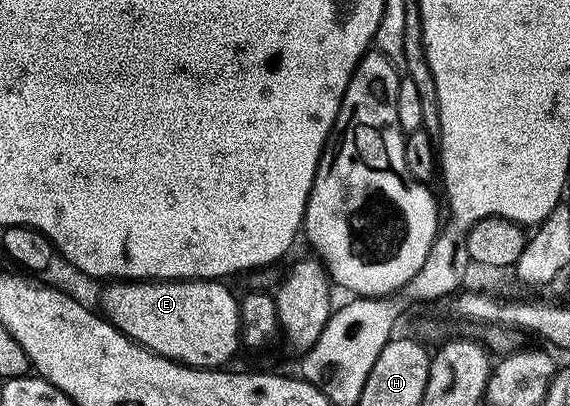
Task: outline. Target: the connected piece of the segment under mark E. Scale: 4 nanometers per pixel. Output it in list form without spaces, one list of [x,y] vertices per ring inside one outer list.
[[[124,280],[121,282],[110,282],[105,285],[106,288],[102,292],[102,308],[101,311],[104,313],[107,320],[110,321],[111,324],[115,324],[116,327],[121,330],[122,333],[127,336],[130,340],[135,340],[137,344],[143,344],[146,349],[150,352],[156,353],[158,356],[163,356],[164,358],[168,358],[169,360],[174,360],[177,364],[185,364],[188,368],[205,368],[207,370],[218,370],[223,366],[229,365],[226,364],[230,359],[233,358],[234,355],[237,354],[238,348],[240,349],[240,333],[238,330],[238,301],[239,297],[237,295],[233,296],[232,293],[229,292],[228,289],[225,288],[225,283],[216,281],[216,280]]]

